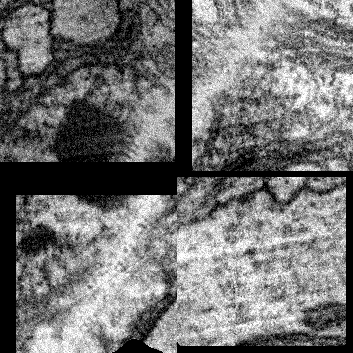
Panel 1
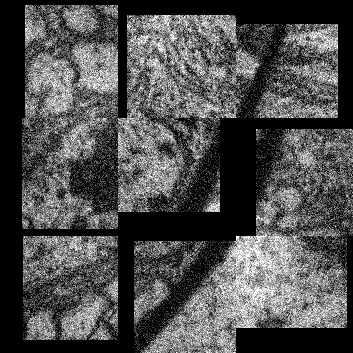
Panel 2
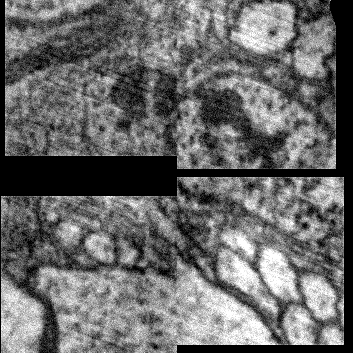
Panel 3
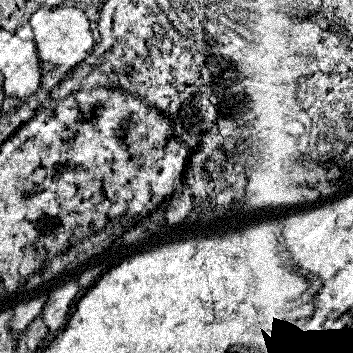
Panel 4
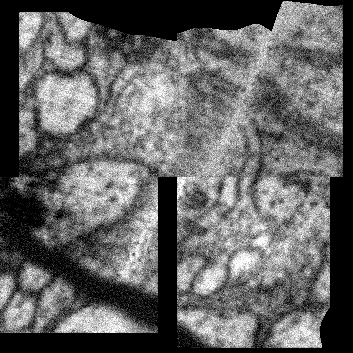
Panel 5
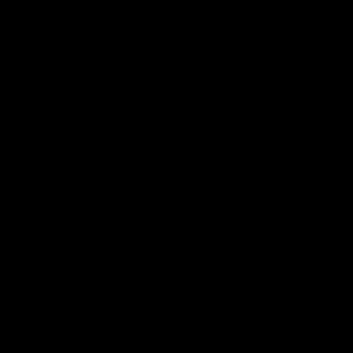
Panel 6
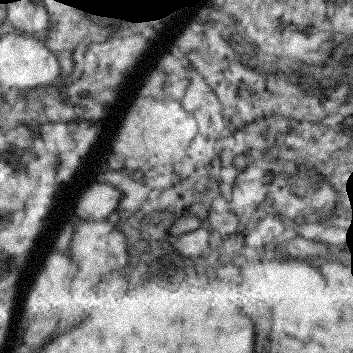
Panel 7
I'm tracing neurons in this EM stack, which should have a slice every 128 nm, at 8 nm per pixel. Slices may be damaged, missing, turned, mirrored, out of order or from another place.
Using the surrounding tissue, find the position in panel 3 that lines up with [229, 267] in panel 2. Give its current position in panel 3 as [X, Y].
[125, 307]

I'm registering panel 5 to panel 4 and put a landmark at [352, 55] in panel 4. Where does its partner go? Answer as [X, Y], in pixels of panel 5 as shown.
[336, 171]

